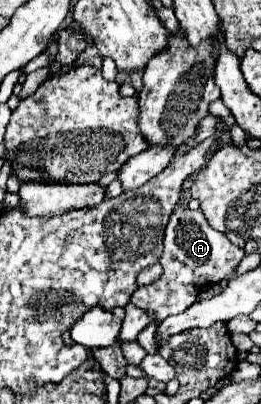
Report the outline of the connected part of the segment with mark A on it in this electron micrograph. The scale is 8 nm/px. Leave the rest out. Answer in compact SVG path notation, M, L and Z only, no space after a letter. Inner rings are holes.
M189 208L175 210L171 214L171 220L165 228L163 244L165 248L159 258L159 264L163 266L163 276L149 286L137 288L131 296L131 302L137 308L151 310L159 320L185 311L189 304L193 304L193 286L201 290L205 286L221 282L235 270L235 266L245 256L245 252L239 250L239 246L235 246L227 236L223 236L223 232L211 228L207 218L203 218L201 210ZM179 298L183 300L183 305L177 305Z

